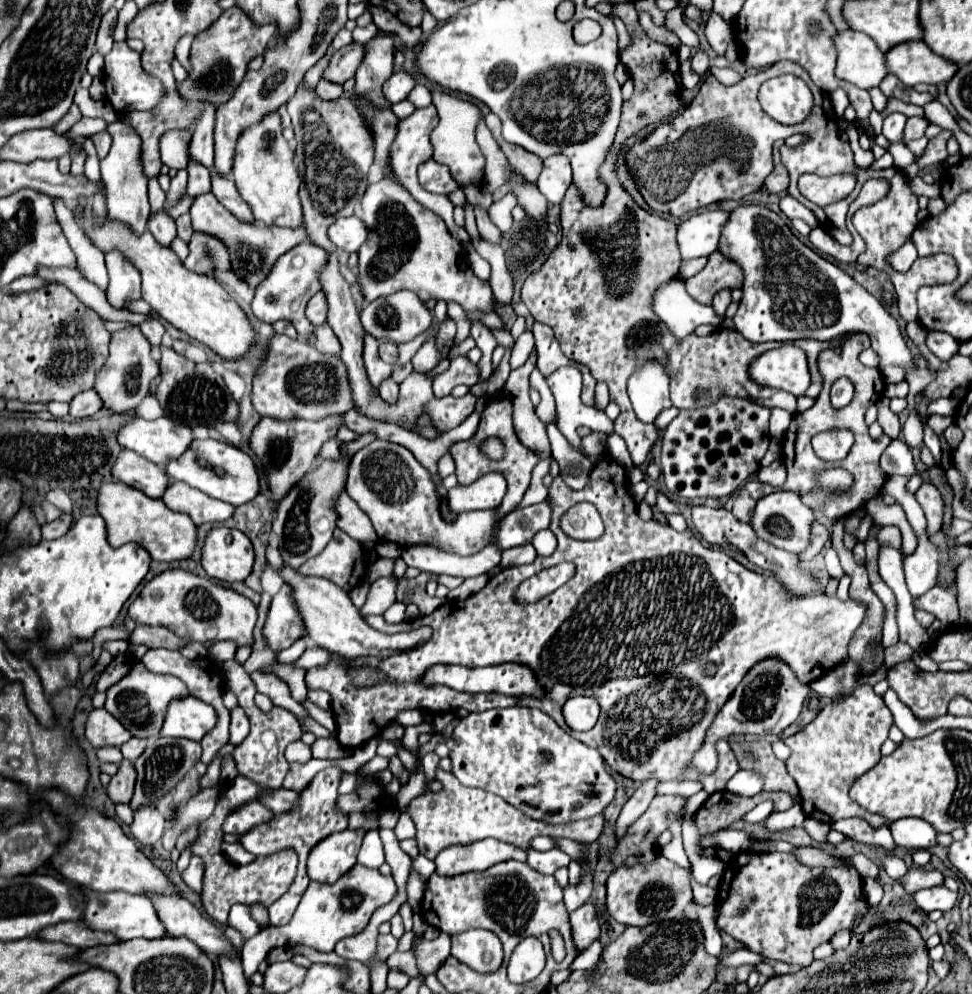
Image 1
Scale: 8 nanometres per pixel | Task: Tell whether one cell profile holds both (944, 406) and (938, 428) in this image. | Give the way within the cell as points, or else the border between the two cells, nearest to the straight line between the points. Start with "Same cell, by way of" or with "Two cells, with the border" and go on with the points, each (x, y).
Two cells, with the border (927, 418), (929, 416), (934, 415), (955, 418)

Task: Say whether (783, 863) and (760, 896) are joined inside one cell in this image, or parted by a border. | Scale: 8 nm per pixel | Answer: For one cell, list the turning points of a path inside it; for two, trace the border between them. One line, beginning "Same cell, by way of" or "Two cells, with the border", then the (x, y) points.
Same cell, by way of (769, 876)

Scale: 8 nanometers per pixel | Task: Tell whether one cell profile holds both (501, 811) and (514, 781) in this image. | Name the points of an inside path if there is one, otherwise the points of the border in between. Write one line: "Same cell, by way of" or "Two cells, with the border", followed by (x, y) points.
Two cells, with the border (452, 773), (463, 786), (492, 792), (533, 820), (542, 820), (554, 825), (585, 820)

